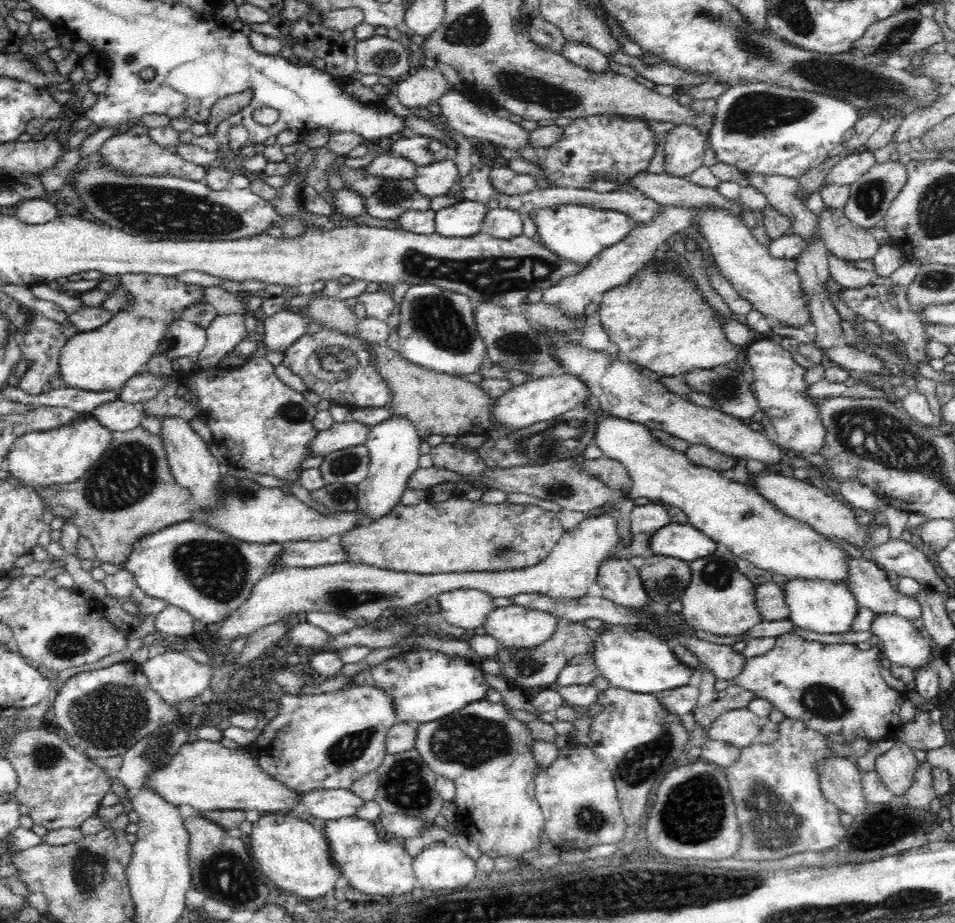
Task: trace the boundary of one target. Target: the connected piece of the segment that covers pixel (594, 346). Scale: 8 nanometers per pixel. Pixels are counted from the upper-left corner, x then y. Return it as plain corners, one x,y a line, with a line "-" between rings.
598,301
590,302
584,309
584,315
586,315
586,328
582,328
581,344
590,350
618,354
618,345
609,339
608,334
602,328
600,313
598,312

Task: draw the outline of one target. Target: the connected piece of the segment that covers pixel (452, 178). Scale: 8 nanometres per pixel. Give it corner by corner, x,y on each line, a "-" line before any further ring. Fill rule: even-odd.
444,159
420,165
414,174
414,183
422,195
430,198
446,195
454,182
459,182
458,168
454,159

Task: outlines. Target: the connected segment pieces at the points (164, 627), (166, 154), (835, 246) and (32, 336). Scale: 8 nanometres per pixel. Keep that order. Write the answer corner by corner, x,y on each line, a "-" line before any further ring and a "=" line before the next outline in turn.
168,605
156,614
155,627
165,637
190,640
194,618
188,612
=
140,125
132,127
125,134
118,134
108,138
96,152
95,157
99,158
99,156
102,156
102,159
112,169
124,172
126,175
176,175
177,177
203,181
208,169
204,165
192,164
181,156
174,154
168,148
156,144
148,136
148,128
=
824,206
818,215
817,231
827,249
846,261
873,260
882,243
865,228
859,228
842,210
=
20,303
20,309
28,315
28,326
26,326
26,332
20,333
19,347
22,353
25,354
25,360
27,361
27,371
19,381
18,386
31,394
36,396
44,390
44,385
48,384
50,376
54,372
59,370
59,356
65,342
68,340
62,333
60,323
50,320
32,310
28,306

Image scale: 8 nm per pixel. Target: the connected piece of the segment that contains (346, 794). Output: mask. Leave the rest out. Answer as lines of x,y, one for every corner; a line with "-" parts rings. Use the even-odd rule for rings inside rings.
323,789
302,794
302,805
308,807
312,816
327,821
354,816
364,802
350,789

